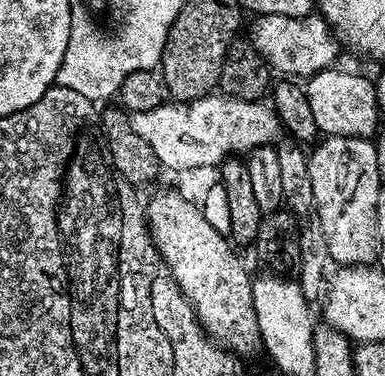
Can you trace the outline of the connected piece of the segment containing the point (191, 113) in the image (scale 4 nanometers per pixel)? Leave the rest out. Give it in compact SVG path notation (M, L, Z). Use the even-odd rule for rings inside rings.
M211 94L189 102L164 102L156 110L133 113L129 121L136 134L152 146L163 169L186 172L189 168L215 167L239 154L273 145L279 139L280 123L274 108L264 105L257 100Z

